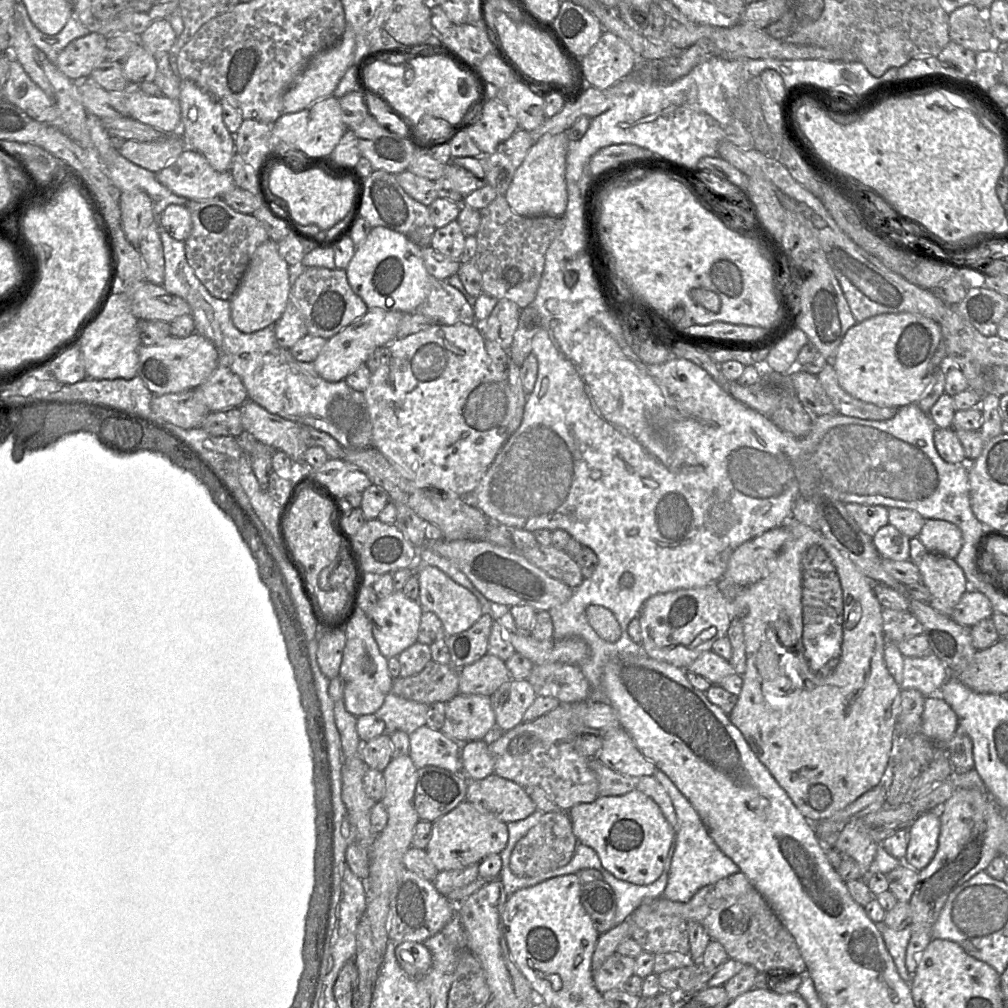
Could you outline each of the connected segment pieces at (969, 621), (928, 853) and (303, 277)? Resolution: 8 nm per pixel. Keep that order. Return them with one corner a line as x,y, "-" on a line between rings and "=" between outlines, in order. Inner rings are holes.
969,589
954,607
951,618
964,626
974,626
991,618
993,609
990,600
981,592
=
939,811
922,813
907,828
907,831
905,863
919,872
930,863
939,845
941,833
=
306,267
292,284
289,299
302,316
306,335
324,339
334,336
368,311
367,305
350,287
345,269

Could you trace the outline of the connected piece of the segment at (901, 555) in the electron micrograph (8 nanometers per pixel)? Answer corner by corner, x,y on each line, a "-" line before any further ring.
890,524
881,527
872,537
872,542
882,558
910,560
910,538

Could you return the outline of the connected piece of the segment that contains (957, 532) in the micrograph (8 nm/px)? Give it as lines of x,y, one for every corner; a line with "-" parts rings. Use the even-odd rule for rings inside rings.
926,519
918,539
929,553
955,559
963,545
961,530
950,522

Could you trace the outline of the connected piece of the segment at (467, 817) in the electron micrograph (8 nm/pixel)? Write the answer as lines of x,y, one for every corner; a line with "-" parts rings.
464,799
453,810
432,823
432,836
425,849
438,872
480,863
490,854
499,854
507,845
507,824

